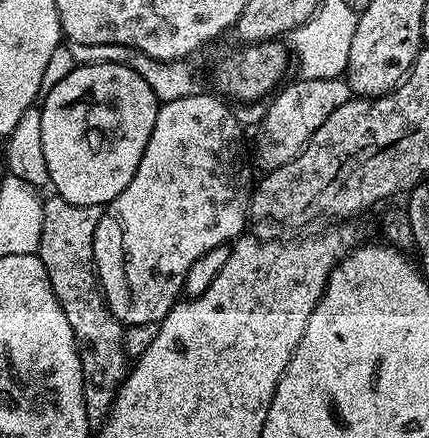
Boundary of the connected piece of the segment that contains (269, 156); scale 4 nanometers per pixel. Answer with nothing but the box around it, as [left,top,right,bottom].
[258,77,352,172]

